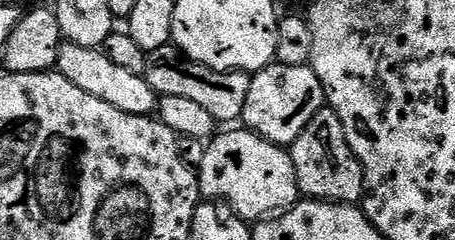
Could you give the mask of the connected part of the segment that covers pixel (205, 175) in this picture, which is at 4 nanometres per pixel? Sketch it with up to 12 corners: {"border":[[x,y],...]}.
{"border":[[246,127],[220,132],[200,194],[258,223],[301,194],[290,152]]}

